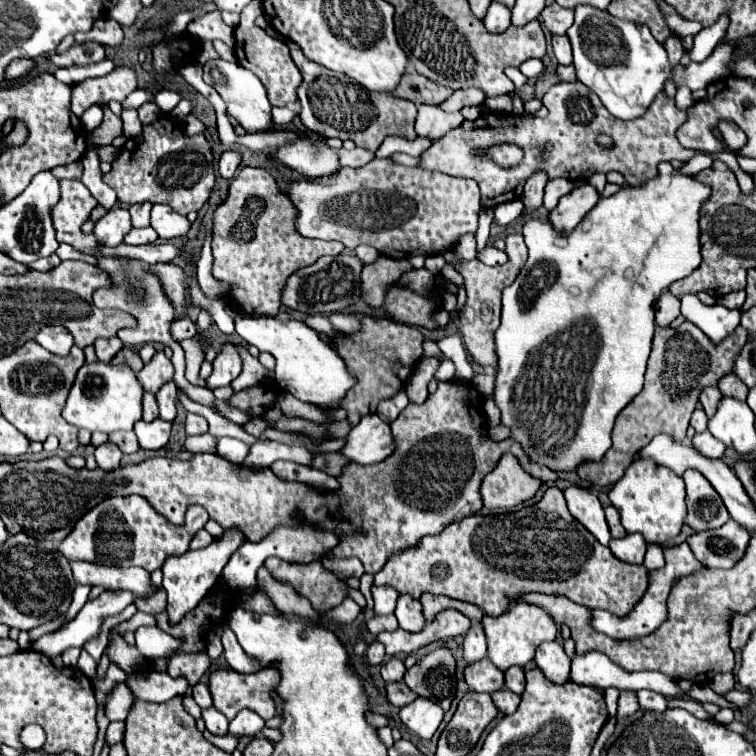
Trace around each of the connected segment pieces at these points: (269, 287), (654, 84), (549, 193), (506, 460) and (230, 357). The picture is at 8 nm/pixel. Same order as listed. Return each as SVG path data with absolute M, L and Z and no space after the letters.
M241 167L237 177L233 177L227 199L213 213L213 275L221 281L237 285L231 291L231 299L247 315L267 315L275 317L281 309L281 293L287 283L287 277L301 267L313 265L323 255L339 255L345 247L337 241L321 241L303 237L297 227L297 209L291 199L279 189L277 181L267 169L261 167Z
M579 5L575 9L575 23L569 27L567 37L573 45L573 65L577 69L577 79L587 85L617 119L641 117L651 101L655 101L655 97L663 91L667 81L673 81L675 87L685 85L691 91L697 91L705 89L721 77L733 75L731 61L737 51L735 43L719 43L705 61L691 61L687 67L677 63L673 67L665 47L651 35L649 27L621 21L607 11L593 9L589 5Z
M551 179L547 181L547 187L545 187L545 209L553 209L557 205L557 201L567 195L575 185L569 181L569 179Z
M503 455L499 465L485 475L481 483L481 499L487 509L497 507L515 507L527 499L531 499L541 481L525 473L515 455Z
M227 343L213 361L213 373L207 377L207 389L229 385L239 373L241 373L241 357L237 349L231 343Z

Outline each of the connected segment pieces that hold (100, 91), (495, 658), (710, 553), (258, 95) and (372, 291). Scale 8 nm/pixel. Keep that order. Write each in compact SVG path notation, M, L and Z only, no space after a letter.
M115 67L105 77L93 77L71 85L71 111L81 117L93 103L123 101L131 91L135 91L137 79L133 69Z
M517 603L499 617L485 615L481 623L483 623L485 637L487 637L487 657L501 671L505 671L513 665L519 665L519 667L527 665L529 661L533 661L533 655L535 655L535 649L539 643L553 641L557 637L555 621L549 619L549 615L545 611L541 611L539 607L533 607L527 603Z
M727 521L723 527L713 531L701 531L687 539L689 547L693 549L699 561L705 561L707 567L733 567L747 549L749 533L741 529L735 521Z
M207 61L203 65L203 81L221 95L221 99L227 105L227 115L231 115L247 133L265 133L273 129L273 117L271 117L271 103L267 99L263 83L251 73L249 69L241 67L239 63L227 63L227 61Z
M379 257L375 263L365 265L363 273L361 273L361 289L363 289L363 299L371 305L371 307L381 307L387 295L389 285L403 273L403 271L411 271L409 261L403 263L395 263L389 257Z

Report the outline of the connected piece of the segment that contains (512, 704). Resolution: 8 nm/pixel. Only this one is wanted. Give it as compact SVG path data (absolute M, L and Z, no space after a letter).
M507 689L495 691L495 693L491 695L491 699L493 699L495 707L497 707L503 715L511 715L511 713L515 713L517 707L519 707L519 695L509 693Z

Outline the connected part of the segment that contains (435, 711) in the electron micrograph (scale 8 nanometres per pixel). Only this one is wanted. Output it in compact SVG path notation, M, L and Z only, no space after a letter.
M417 697L413 703L401 707L399 719L421 739L431 739L443 719L443 709L433 701Z

